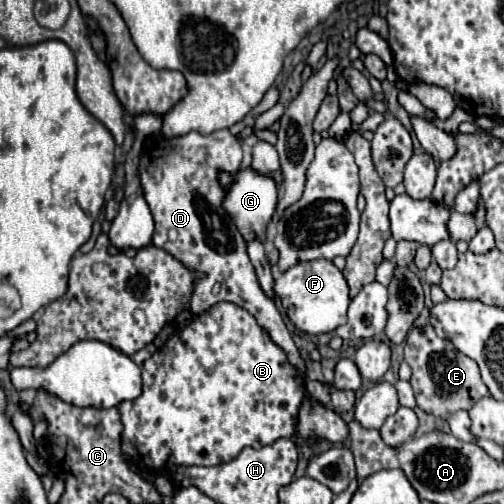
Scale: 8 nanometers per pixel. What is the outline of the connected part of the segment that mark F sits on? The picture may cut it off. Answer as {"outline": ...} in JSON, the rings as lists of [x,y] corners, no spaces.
{"outline":[[[317,259],[317,261],[293,265],[293,269],[285,271],[279,279],[275,279],[275,293],[281,299],[293,325],[305,333],[311,335],[331,333],[339,325],[347,323],[349,285],[343,273],[333,265],[333,261]]]}

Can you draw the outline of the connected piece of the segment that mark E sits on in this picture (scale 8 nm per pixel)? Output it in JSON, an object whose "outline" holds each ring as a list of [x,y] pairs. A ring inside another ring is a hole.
{"outline":[[[431,325],[413,327],[405,341],[405,361],[413,369],[411,387],[417,399],[417,405],[433,413],[435,417],[447,419],[449,413],[455,413],[459,409],[471,409],[481,397],[489,395],[485,383],[481,381],[479,367],[473,359],[463,355],[459,349],[455,349],[453,343],[437,337]]]}

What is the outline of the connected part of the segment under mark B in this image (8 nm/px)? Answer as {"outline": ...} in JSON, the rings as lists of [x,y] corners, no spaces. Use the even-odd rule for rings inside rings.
{"outline":[[[217,303],[211,309],[207,309],[205,313],[197,315],[187,327],[183,327],[179,331],[179,337],[169,337],[167,343],[153,353],[153,357],[149,361],[145,361],[143,367],[143,393],[133,399],[133,401],[123,401],[119,405],[119,413],[121,413],[121,421],[123,421],[123,435],[121,435],[121,449],[123,453],[141,469],[149,469],[149,471],[159,471],[167,465],[219,465],[225,461],[235,459],[245,447],[265,447],[269,443],[273,443],[275,439],[281,437],[291,437],[293,429],[295,429],[295,419],[297,419],[297,411],[301,407],[301,401],[305,397],[303,393],[303,379],[299,375],[299,369],[295,365],[291,365],[291,361],[287,359],[285,349],[281,349],[271,337],[269,333],[257,323],[257,319],[245,311],[243,307],[235,305],[235,303]]]}

